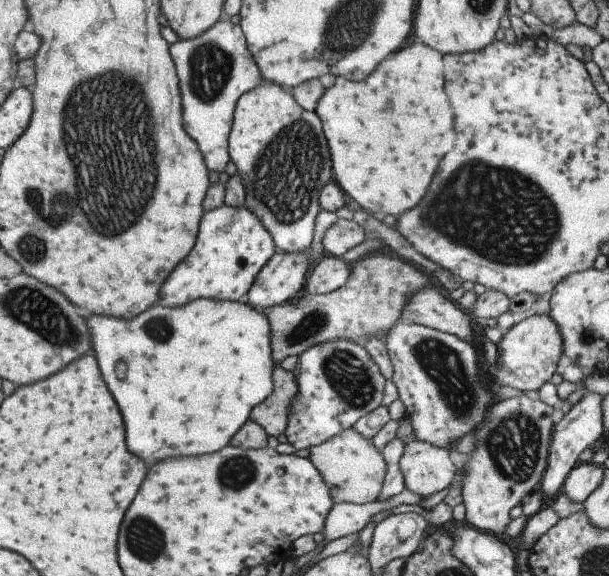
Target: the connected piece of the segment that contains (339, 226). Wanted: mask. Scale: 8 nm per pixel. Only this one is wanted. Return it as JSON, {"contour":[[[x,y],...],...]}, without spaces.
{"contour":[[[337,219],[325,230],[321,238],[321,246],[324,254],[340,257],[350,248],[361,244],[365,237],[364,230],[355,222]]]}

